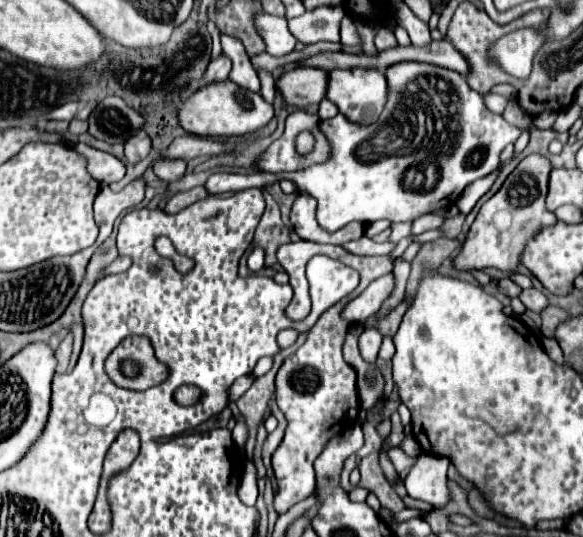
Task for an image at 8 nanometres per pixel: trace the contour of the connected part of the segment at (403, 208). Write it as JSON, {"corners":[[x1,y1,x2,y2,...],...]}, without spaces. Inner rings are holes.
{"corners":[[399,62,389,66,383,74,387,80,389,100,375,124,357,124,341,114,331,120,323,120,321,130,333,148,333,156,325,164,289,174,255,172,255,186,267,188,281,180,293,182,299,192,307,192,319,202,317,222,331,232,355,220,363,224,379,218,387,218,391,222,413,222,423,214,455,204,465,186,497,170,499,152,507,144,513,144,523,132,509,124,503,116,489,112,483,104,483,96,473,92,465,78,453,70,425,62]]}

